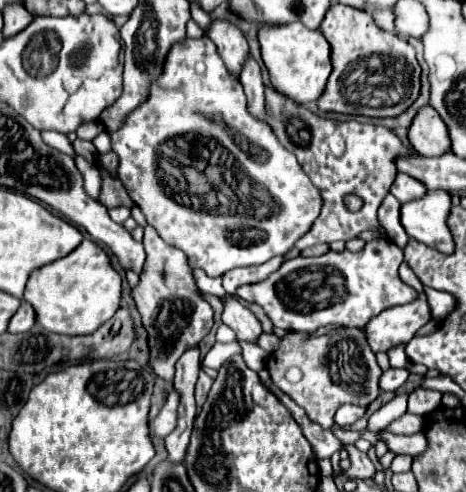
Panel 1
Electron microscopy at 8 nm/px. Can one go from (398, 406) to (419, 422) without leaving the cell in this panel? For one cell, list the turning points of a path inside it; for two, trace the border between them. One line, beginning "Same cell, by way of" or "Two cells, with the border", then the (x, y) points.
Two cells, with the border (383, 430), (389, 423), (399, 419), (399, 417), (408, 412)

